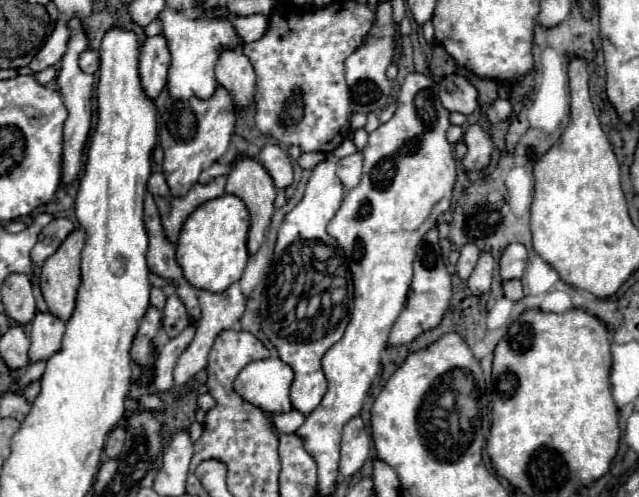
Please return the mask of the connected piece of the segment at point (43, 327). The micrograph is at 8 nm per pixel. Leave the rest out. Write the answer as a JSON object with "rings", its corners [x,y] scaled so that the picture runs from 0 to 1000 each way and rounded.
{"rings":[[[59,626],[50,646],[50,670],[47,670],[47,726],[75,722],[81,710],[94,702],[94,686],[100,674],[100,646],[91,642],[81,630]]]}

